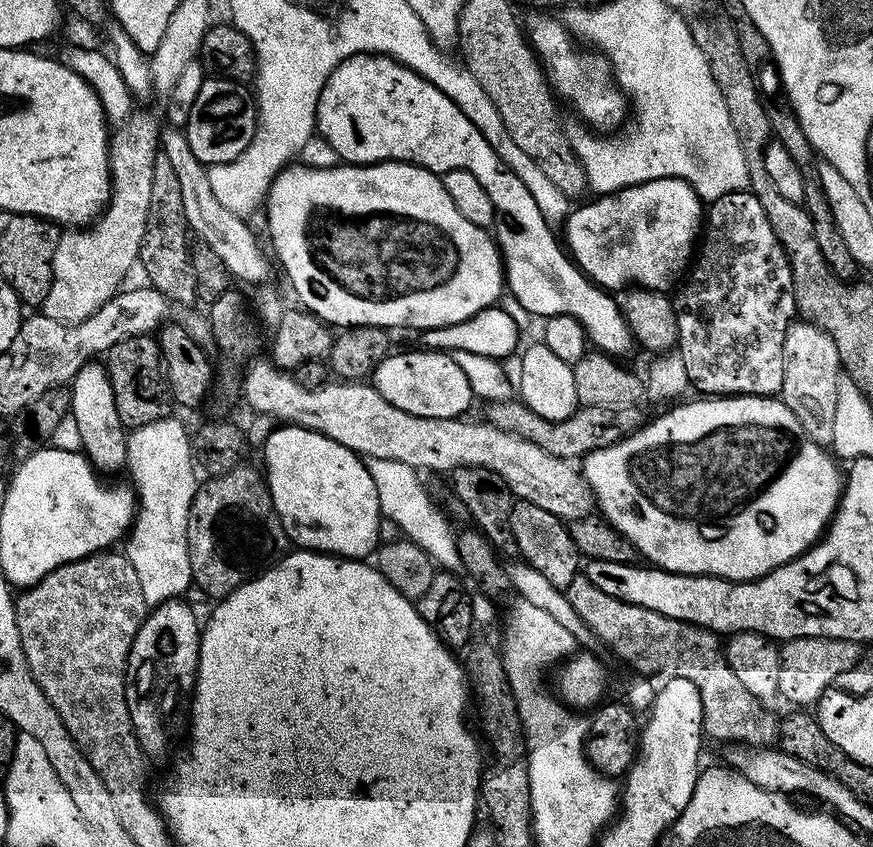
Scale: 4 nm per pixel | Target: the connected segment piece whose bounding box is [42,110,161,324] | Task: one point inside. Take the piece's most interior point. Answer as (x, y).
(89, 265)

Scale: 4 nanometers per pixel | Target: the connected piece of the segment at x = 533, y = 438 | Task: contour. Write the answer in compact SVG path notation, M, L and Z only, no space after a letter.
M520 398L508 401L494 401L487 405L487 423L493 424L498 430L506 430L510 434L518 434L518 438L524 438L526 442L534 442L546 454L554 454L554 458L579 461L590 455L594 450L610 446L618 442L623 436L628 436L638 428L643 428L646 423L646 415L636 404L627 404L621 408L610 406L580 406L576 412L570 414L562 421L547 421L546 418L534 414L527 408Z

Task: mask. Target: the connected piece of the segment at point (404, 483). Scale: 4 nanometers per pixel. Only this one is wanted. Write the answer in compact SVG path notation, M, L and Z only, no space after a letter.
M367 457L370 478L374 478L374 490L378 490L380 515L385 520L394 522L407 539L413 540L441 569L456 570L462 561L456 549L457 535L448 526L448 520L436 509L434 501L420 482L421 473L406 466L406 462L394 462L394 458Z

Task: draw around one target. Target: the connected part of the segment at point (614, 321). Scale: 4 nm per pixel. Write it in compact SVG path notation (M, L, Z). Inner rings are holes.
M363 52L357 56L351 56L343 60L328 75L326 86L322 86L322 94L318 98L318 106L316 107L316 132L323 136L326 142L330 142L330 146L334 146L334 150L340 155L341 161L346 164L382 164L385 160L403 160L417 164L418 167L425 168L437 174L443 174L450 170L470 170L470 174L474 174L474 178L478 178L478 182L482 182L482 187L486 189L486 194L490 194L490 202L494 202L494 210L496 211L497 218L494 225L494 239L496 241L496 247L500 249L500 259L504 262L506 288L509 293L512 291L513 298L532 316L540 316L539 318L573 316L583 326L585 337L590 341L591 347L603 352L606 356L624 358L620 356L626 355L631 348L634 348L634 337L631 330L628 329L628 323L624 321L624 313L620 311L617 297L609 294L599 285L593 284L577 268L576 261L566 251L565 245L558 239L557 233L556 236L552 233L552 228L548 225L547 218L544 217L545 209L538 202L534 202L534 194L530 194L530 190L526 190L526 185L522 183L522 178L514 175L500 161L500 155L492 149L490 142L486 142L486 138L480 133L478 126L474 126L474 122L470 122L470 118L466 118L466 114L462 114L462 110L458 110L458 106L454 102L450 102L450 98L446 98L446 94L442 94L442 90L438 90L438 86L434 86L426 78L422 78L417 72L406 67L405 64L399 64L397 60L392 59L390 56L381 56L375 52Z

